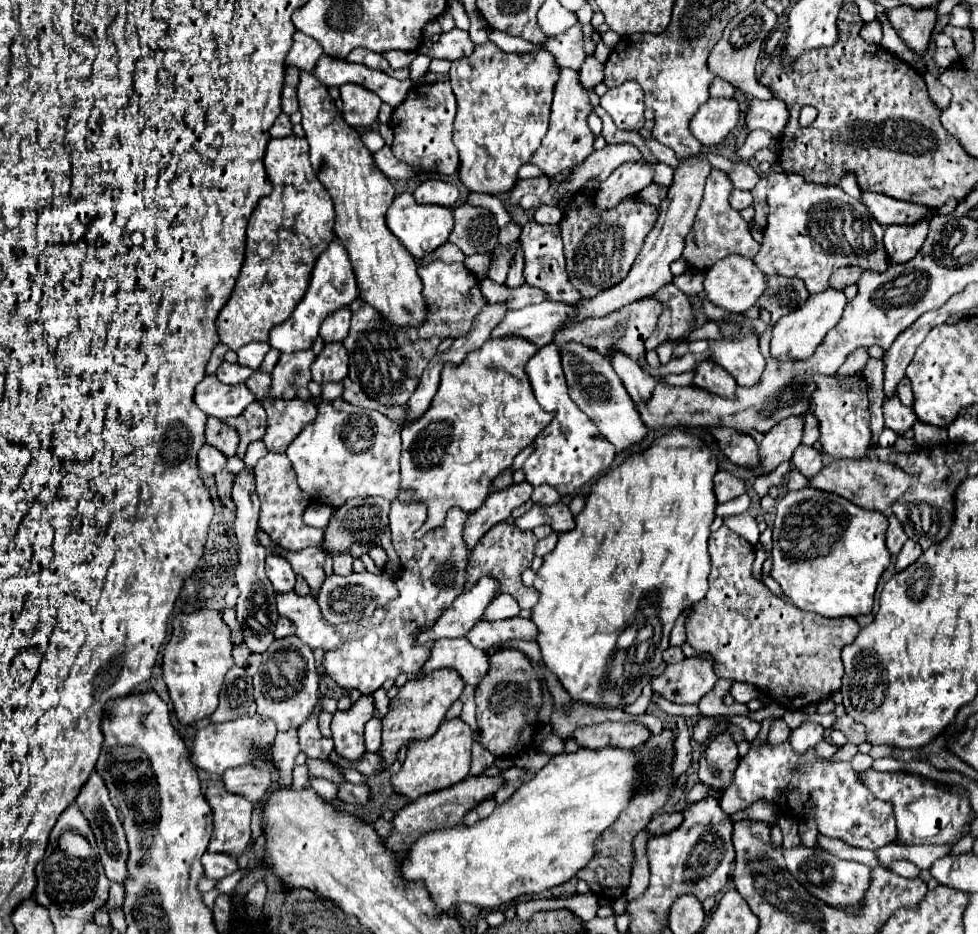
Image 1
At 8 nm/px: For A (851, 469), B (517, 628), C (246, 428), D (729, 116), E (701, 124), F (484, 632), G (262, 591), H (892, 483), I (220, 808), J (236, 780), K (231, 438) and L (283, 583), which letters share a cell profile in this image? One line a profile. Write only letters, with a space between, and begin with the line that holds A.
A H
B F
C
D E
G
I
J
K
L

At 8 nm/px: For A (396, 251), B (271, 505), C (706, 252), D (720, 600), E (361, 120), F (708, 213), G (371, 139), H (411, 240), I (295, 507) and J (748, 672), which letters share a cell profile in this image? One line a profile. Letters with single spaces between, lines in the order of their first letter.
A
B I
C F
D J
E
G
H

